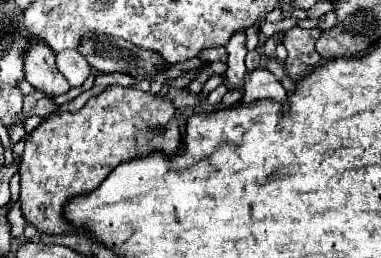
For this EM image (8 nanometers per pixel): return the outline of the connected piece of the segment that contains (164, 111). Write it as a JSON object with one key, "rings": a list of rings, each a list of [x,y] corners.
{"rings":[[[111,85],[97,97],[91,97],[77,113],[53,113],[29,133],[19,163],[21,211],[37,231],[67,235],[73,227],[65,219],[65,205],[73,197],[95,191],[107,175],[125,161],[155,151],[175,155],[179,145],[181,133],[175,107],[169,101],[137,87]]]}

